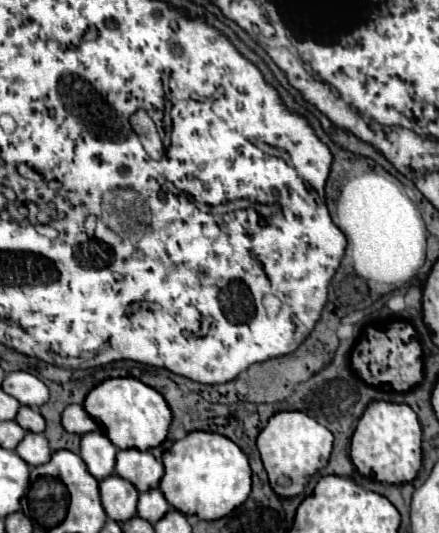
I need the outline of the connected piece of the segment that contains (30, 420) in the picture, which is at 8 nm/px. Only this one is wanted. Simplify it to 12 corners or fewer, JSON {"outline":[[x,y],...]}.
{"outline":[[22,406],[16,422],[28,432],[44,432],[36,408]]}

